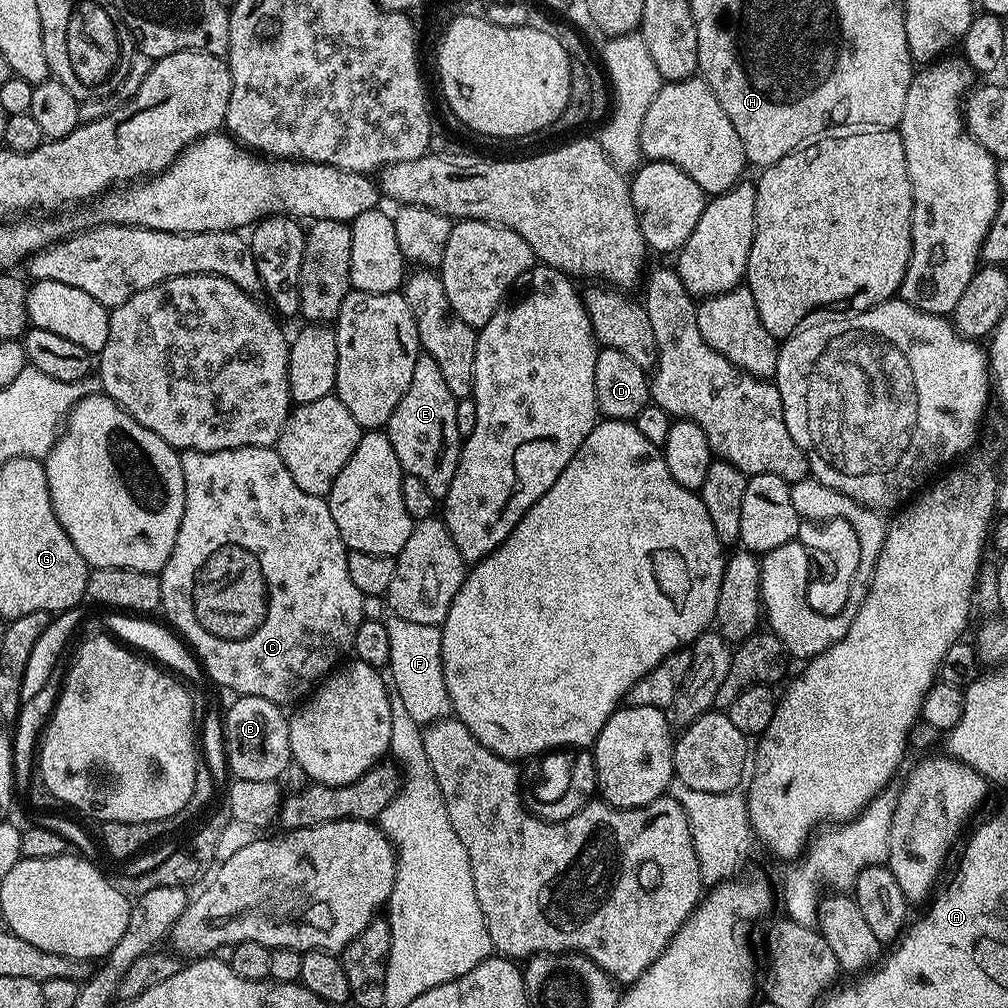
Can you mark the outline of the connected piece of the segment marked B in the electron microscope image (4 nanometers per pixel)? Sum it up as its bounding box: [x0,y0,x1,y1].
[223,696,293,782]

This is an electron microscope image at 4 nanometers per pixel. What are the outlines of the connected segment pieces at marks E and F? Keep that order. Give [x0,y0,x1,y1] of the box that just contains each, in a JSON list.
[[386,354,462,498],[386,614,453,726]]

